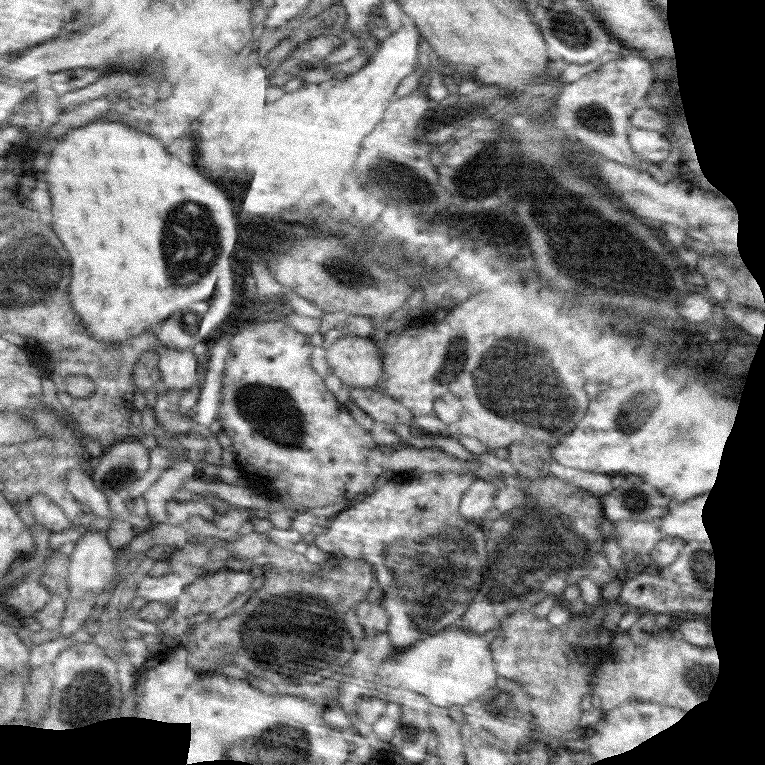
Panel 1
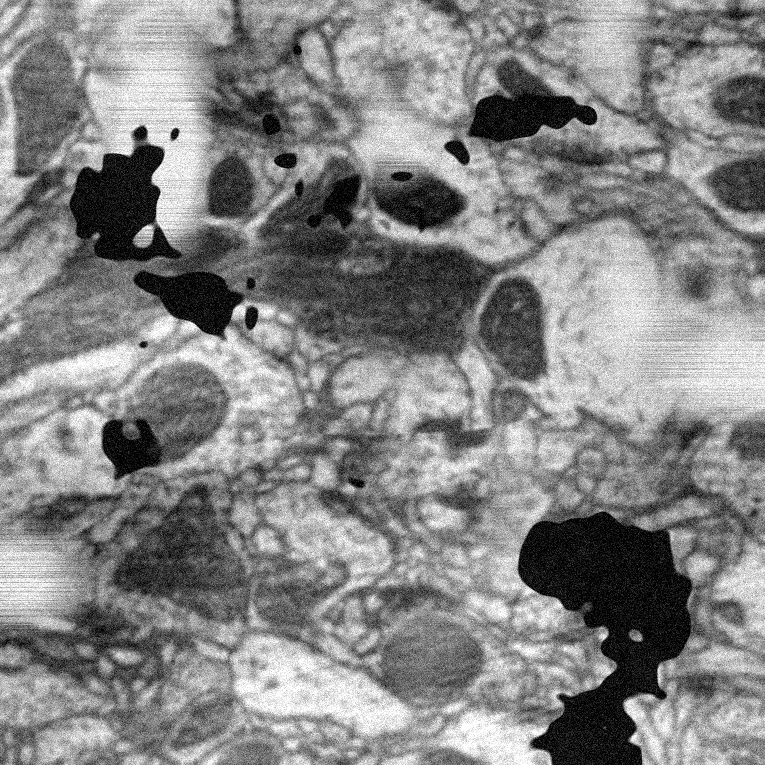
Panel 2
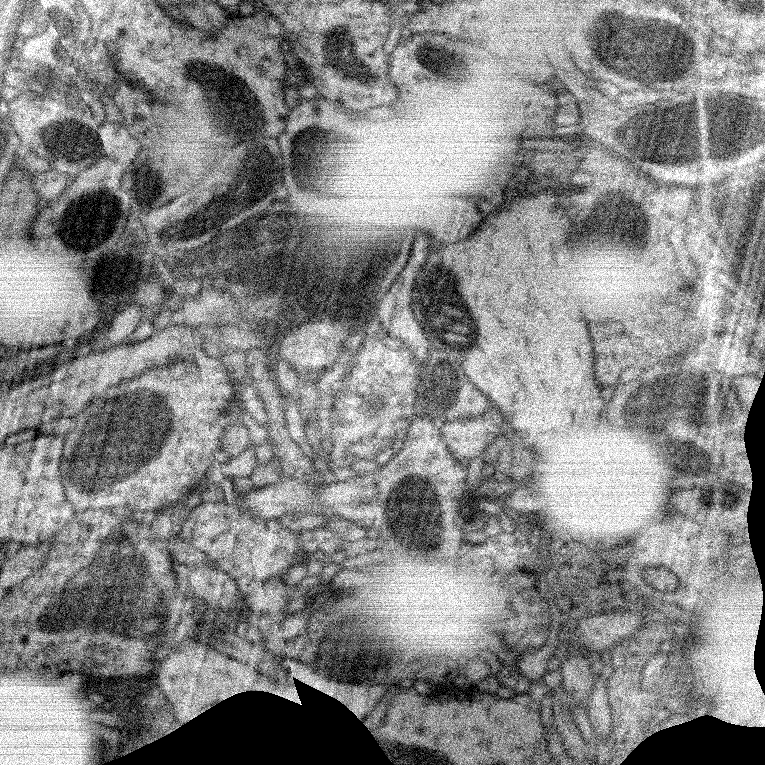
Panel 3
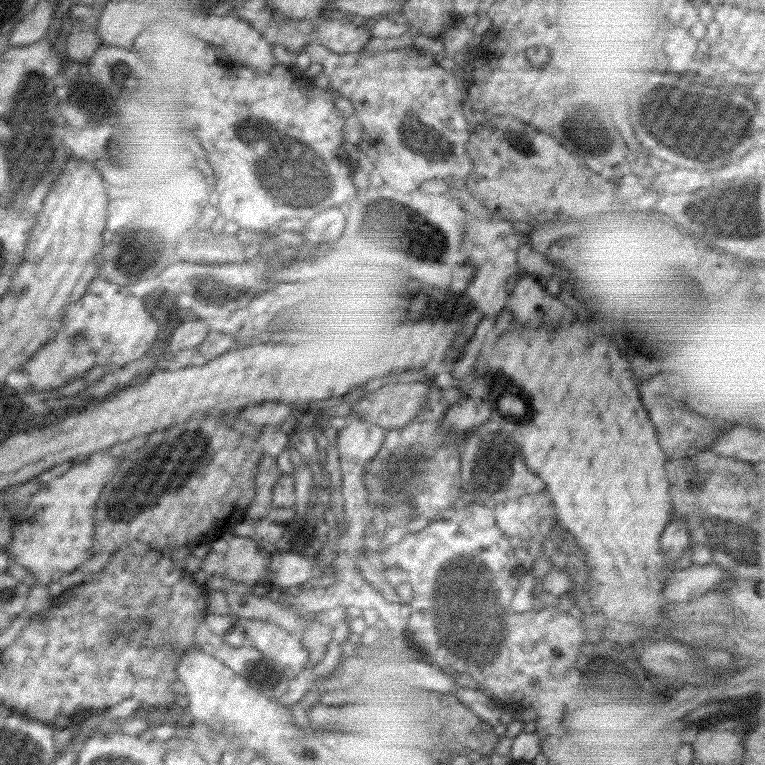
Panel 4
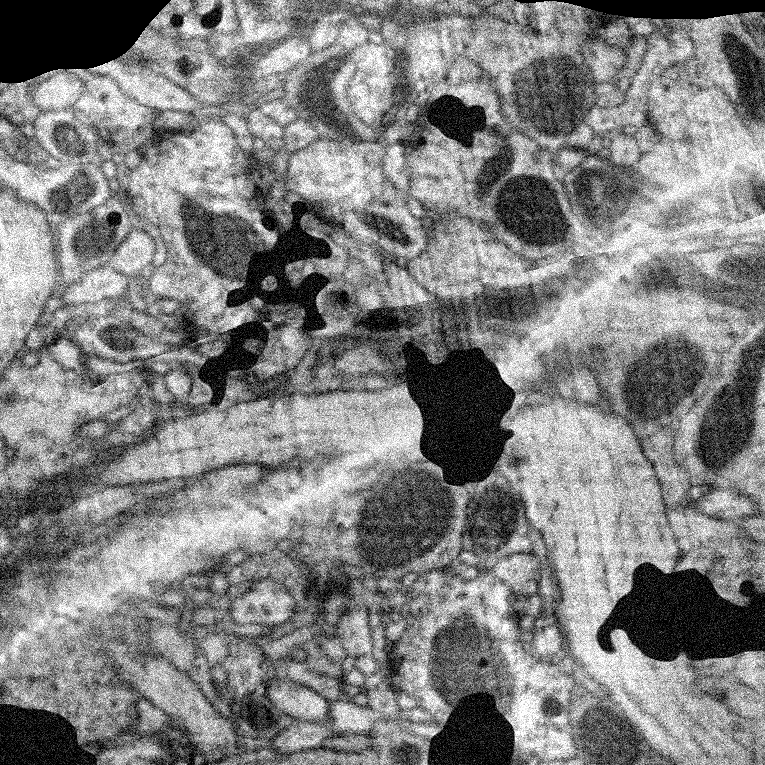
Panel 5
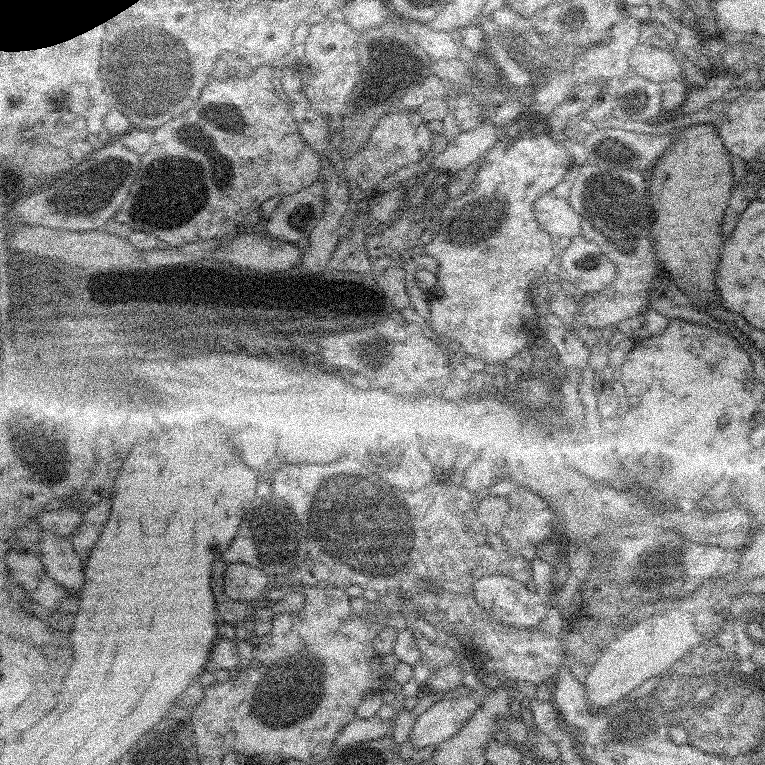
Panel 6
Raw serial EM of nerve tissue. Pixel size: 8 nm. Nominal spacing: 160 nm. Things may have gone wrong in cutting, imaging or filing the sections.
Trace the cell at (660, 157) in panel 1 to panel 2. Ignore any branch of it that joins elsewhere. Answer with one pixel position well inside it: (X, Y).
(85, 156)

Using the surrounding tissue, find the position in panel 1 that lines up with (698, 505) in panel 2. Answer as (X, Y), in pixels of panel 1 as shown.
(36, 433)

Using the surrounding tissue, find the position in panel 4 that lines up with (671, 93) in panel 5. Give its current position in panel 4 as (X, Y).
(726, 9)

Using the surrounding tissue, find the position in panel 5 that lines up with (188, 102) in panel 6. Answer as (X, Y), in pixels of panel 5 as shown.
(512, 120)

